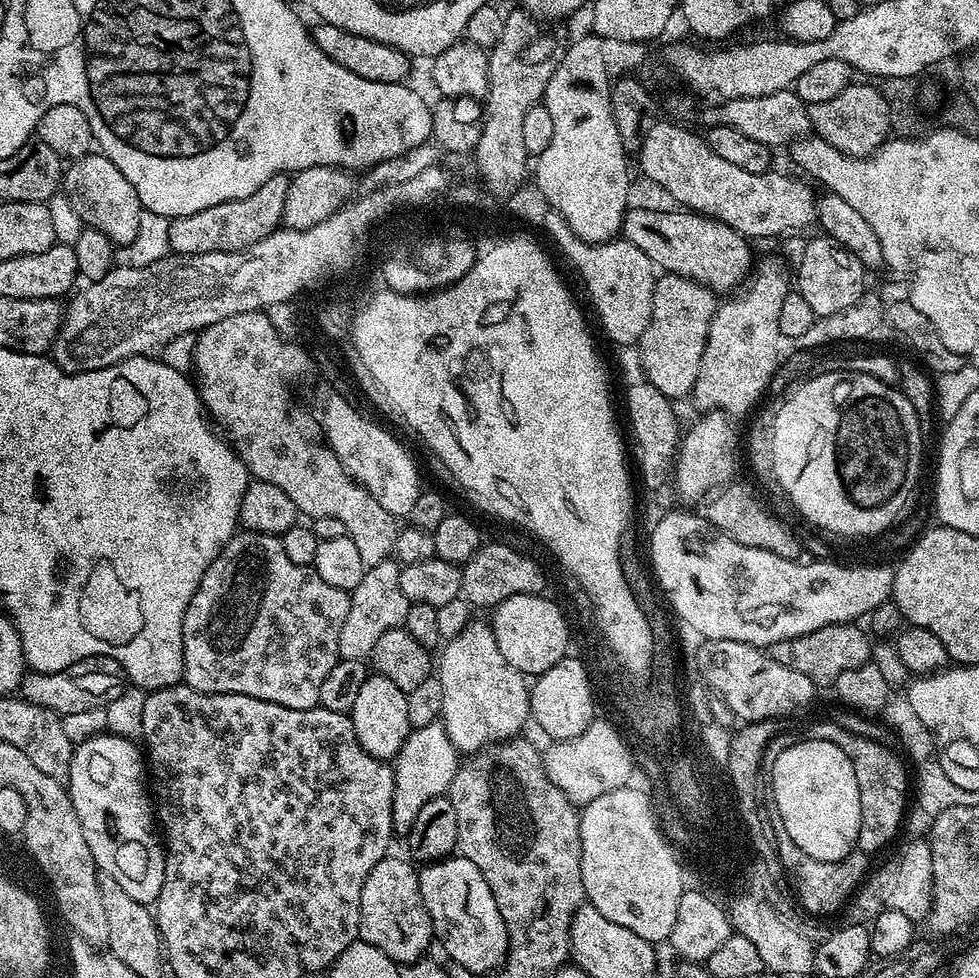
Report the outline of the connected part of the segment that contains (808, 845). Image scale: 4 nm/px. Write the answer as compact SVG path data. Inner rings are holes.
M801 738L797 744L792 744L789 748L782 749L777 754L776 761L772 764L772 800L776 803L775 815L782 822L782 826L786 826L786 834L790 834L790 838L794 838L794 846L798 846L798 850L810 854L810 858L818 858L822 862L838 862L842 858L846 858L846 854L850 854L856 848L858 826L860 825L858 778L854 778L854 766L850 766L850 758L846 754L842 754L842 750L834 742Z

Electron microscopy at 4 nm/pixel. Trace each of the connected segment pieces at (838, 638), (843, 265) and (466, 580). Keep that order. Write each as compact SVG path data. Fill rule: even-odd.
M829 622L822 626L822 630L767 645L766 651L770 658L774 658L774 662L790 666L790 670L795 670L797 674L806 674L806 678L810 678L810 682L815 684L817 689L824 690L827 684L828 687L835 685L838 674L854 670L871 661L873 641L869 633L861 628L855 628L852 624Z
M816 234L800 252L800 265L794 268L794 288L806 298L817 318L829 316L838 314L838 310L850 310L865 299L864 273L865 265L846 246L832 236Z
M481 543L476 553L462 565L460 573L460 595L476 610L495 609L496 605L506 602L506 598L514 598L518 594L535 596L545 591L543 570L530 557L523 556L518 549L508 544Z

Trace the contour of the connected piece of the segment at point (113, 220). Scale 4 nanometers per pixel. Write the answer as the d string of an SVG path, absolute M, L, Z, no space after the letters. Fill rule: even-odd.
M89 154L71 161L62 172L62 192L70 198L70 206L78 210L78 218L82 218L84 225L100 230L117 246L134 242L142 211L140 199L134 186L126 182L126 174L108 156Z

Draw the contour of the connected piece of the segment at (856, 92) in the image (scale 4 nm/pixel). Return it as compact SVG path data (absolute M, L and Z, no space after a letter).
M853 82L849 88L842 90L842 94L838 94L838 98L811 105L808 116L812 119L815 135L850 156L871 156L878 149L878 142L886 142L890 136L891 114L886 98L868 82Z

